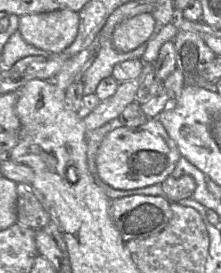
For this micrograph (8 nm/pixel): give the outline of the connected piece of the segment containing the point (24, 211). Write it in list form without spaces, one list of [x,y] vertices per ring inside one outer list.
[[[18,183],[16,192],[17,223],[28,228],[43,229],[50,221],[50,214],[48,211],[28,185]]]

